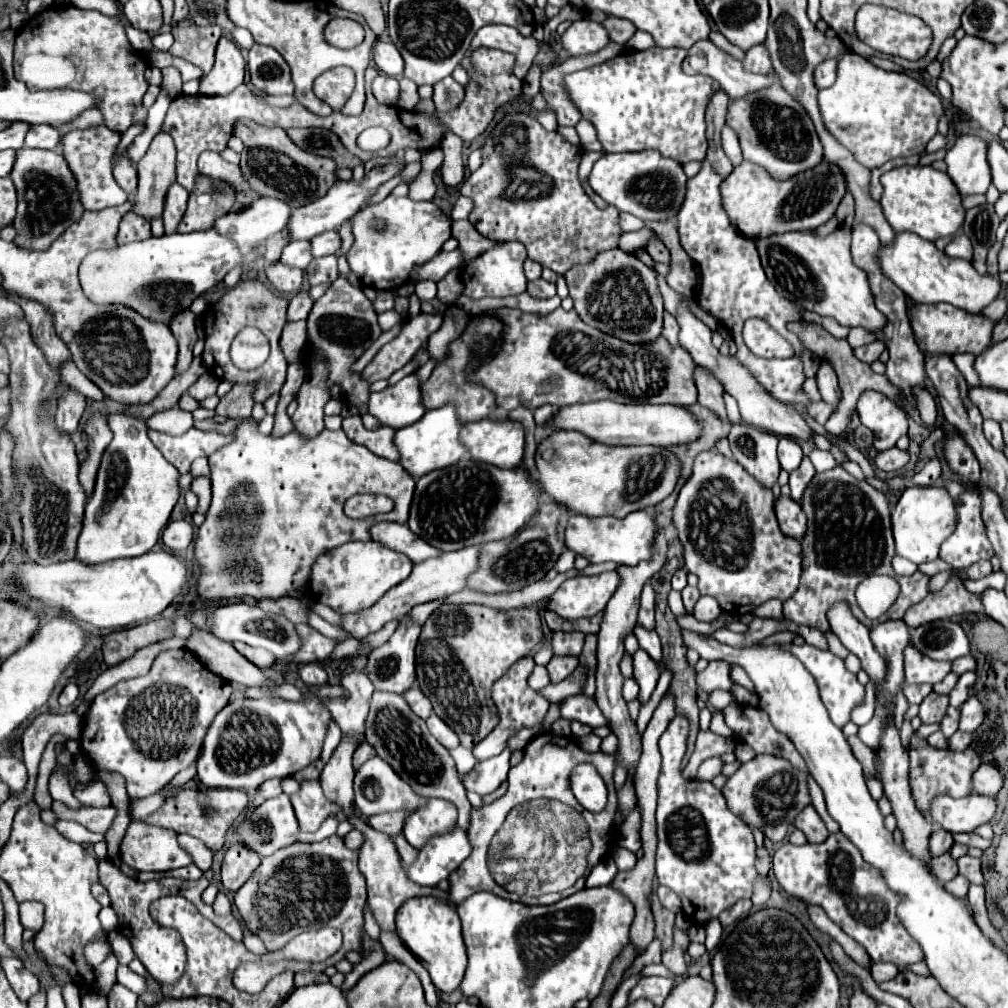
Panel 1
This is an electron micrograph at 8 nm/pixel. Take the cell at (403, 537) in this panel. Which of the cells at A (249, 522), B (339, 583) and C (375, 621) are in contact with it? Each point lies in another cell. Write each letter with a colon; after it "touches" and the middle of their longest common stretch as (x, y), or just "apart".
A: touches (384, 521)
B: touches (393, 550)
C: touches (428, 558)

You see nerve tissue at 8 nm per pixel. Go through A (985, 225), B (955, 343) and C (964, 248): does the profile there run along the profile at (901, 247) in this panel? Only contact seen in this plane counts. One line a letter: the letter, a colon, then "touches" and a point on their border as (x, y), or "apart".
A: touches (976, 270)
B: touches (952, 305)
C: touches (955, 257)

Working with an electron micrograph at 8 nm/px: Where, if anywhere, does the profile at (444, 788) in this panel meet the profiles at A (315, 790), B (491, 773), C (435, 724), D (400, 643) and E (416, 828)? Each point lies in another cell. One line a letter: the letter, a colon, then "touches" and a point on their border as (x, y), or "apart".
A: apart
B: touches (464, 786)
C: touches (434, 736)
D: touches (389, 692)
E: touches (452, 803)

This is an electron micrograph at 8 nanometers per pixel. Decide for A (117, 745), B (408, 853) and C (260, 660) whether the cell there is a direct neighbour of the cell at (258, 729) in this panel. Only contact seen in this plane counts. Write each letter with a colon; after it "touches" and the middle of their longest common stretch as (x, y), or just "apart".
A: touches (213, 720)
B: apart
C: apart

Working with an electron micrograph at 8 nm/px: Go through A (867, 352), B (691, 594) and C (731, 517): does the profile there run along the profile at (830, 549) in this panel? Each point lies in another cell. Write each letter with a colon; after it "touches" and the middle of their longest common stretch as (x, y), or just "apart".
A: apart
B: apart
C: touches (801, 573)

